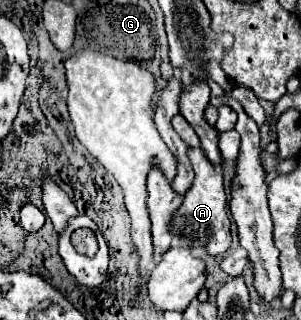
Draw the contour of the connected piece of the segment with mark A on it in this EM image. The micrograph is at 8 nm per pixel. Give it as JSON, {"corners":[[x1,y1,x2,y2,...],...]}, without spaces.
{"corners":[[190,149,188,157,194,167,194,183,184,195,182,205,178,207,174,219,172,219,172,229,174,233,182,239,182,245,188,247,204,247,208,255,220,255,228,251,232,237,230,237,230,217,228,217,228,199,224,193,224,183,222,175,216,171,216,167,206,159,202,149]]}

